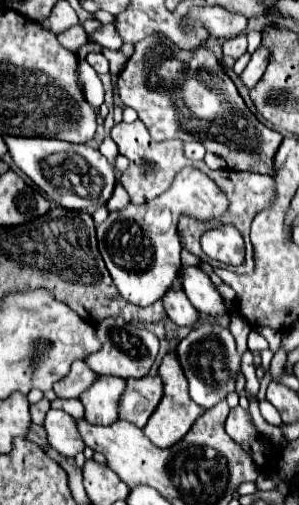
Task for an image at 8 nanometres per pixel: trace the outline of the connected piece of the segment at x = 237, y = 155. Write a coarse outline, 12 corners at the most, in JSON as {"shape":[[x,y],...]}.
{"shape":[[135,45],[117,95],[155,141],[275,175],[283,135],[207,47]]}

